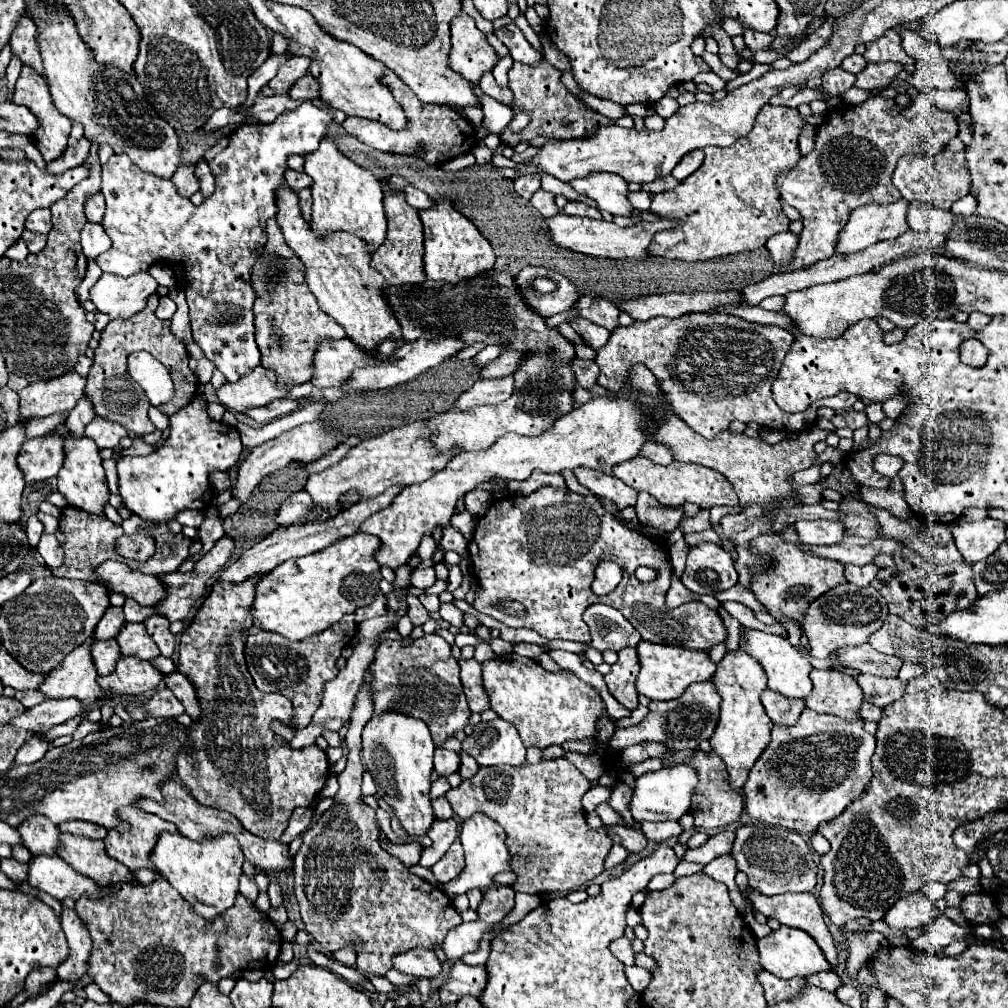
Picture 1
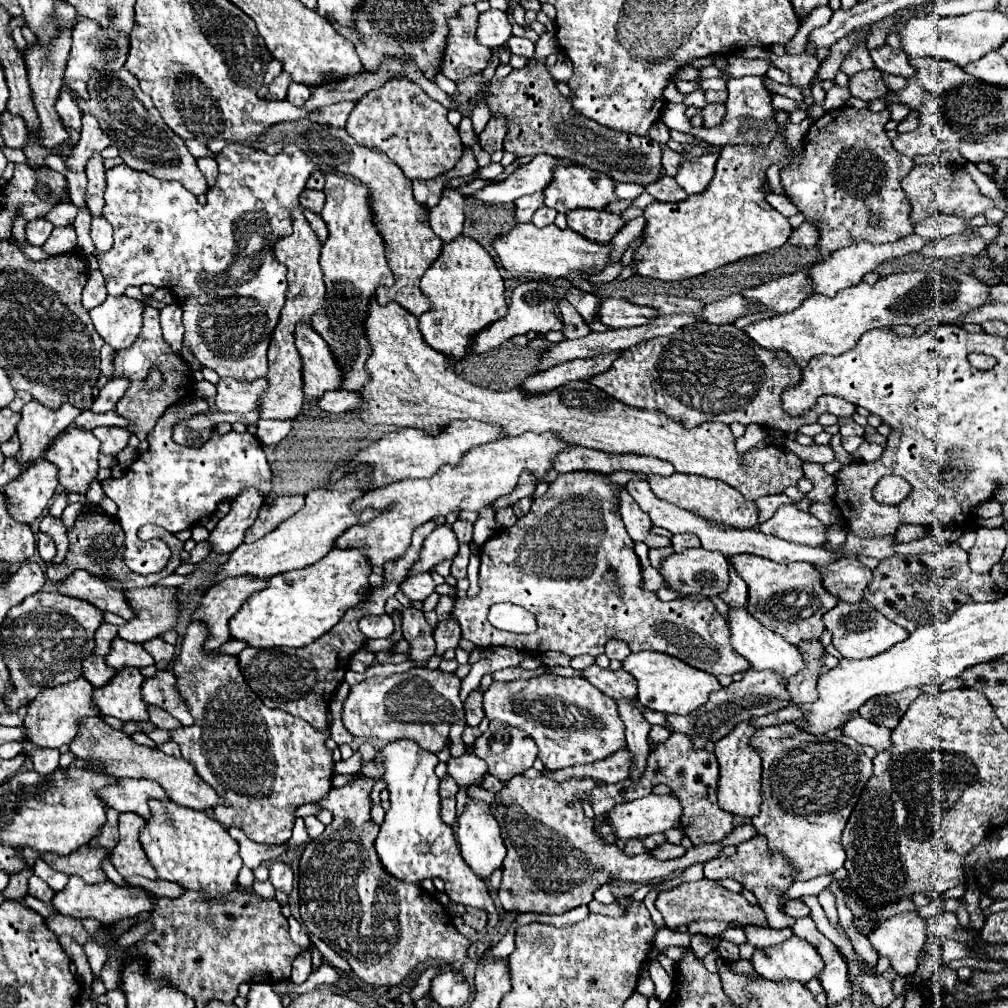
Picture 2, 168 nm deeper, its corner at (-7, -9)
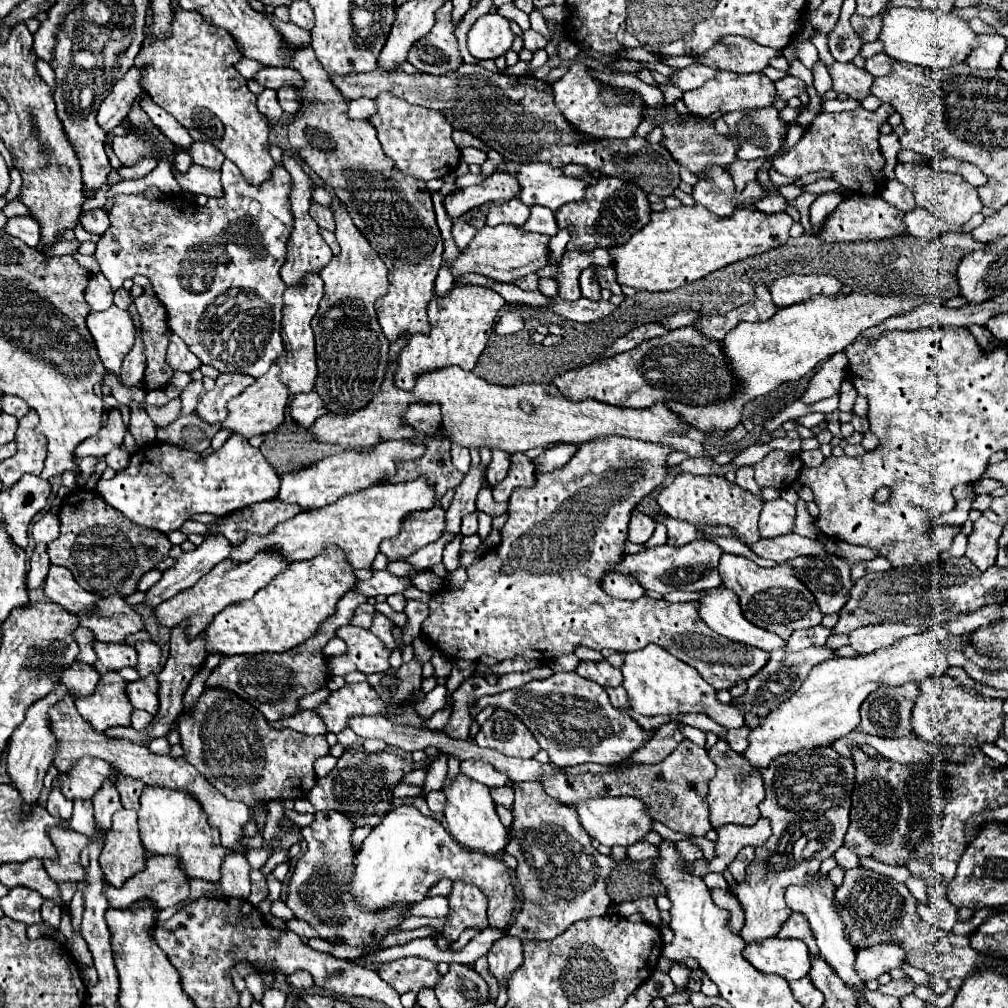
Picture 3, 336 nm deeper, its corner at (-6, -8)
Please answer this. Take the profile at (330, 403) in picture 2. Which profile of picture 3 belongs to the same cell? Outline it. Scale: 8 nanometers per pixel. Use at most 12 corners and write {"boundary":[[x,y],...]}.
{"boundary":[[316,391],[294,395],[292,421],[310,427],[326,413]]}

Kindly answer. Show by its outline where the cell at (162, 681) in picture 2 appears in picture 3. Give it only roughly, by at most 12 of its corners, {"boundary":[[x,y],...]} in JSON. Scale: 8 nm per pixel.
{"boundary":[[148,675],[126,685],[134,709],[158,711],[158,681]]}

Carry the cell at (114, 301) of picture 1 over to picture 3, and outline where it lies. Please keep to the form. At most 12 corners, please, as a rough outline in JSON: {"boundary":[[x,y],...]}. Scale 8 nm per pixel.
{"boundary":[[112,305],[90,313],[98,357],[120,373],[134,345],[130,313]]}

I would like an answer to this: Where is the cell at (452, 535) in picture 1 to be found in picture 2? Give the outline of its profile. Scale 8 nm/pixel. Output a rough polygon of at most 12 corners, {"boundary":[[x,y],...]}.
{"boundary":[[457,520],[453,524],[459,544],[469,544],[473,524]]}

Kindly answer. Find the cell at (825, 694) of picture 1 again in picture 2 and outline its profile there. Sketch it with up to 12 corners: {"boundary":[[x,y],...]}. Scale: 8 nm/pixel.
{"boundary":[[853,718],[843,734],[877,752],[891,746],[891,730]]}

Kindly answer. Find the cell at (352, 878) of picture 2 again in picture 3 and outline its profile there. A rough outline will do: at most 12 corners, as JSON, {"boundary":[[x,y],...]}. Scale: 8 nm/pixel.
{"boundary":[[352,821],[302,829],[286,905],[322,939],[380,941],[406,903],[362,913],[348,893]]}

